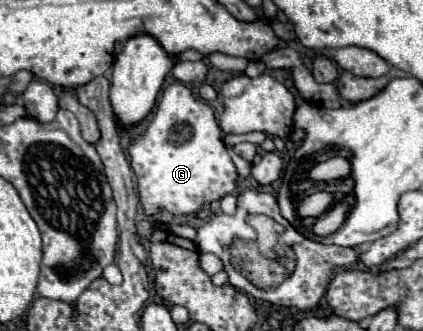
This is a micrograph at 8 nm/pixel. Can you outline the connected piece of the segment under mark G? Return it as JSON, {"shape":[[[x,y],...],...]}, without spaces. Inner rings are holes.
{"shape":[[[173,82],[163,90],[161,102],[157,104],[149,126],[129,142],[129,160],[137,176],[139,200],[145,216],[153,216],[161,210],[171,214],[193,214],[203,206],[237,190],[239,176],[223,144],[223,132],[215,120],[213,110],[181,82]]]}

